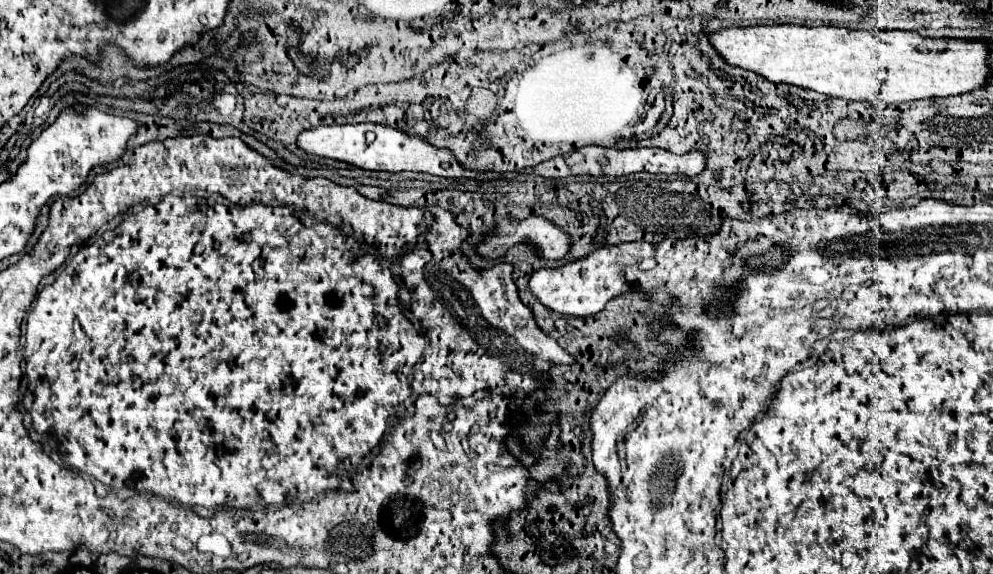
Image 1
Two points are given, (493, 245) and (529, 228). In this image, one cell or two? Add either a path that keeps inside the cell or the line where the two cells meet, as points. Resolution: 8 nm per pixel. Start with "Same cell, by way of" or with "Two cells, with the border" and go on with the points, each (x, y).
Same cell, by way of (519, 232)

